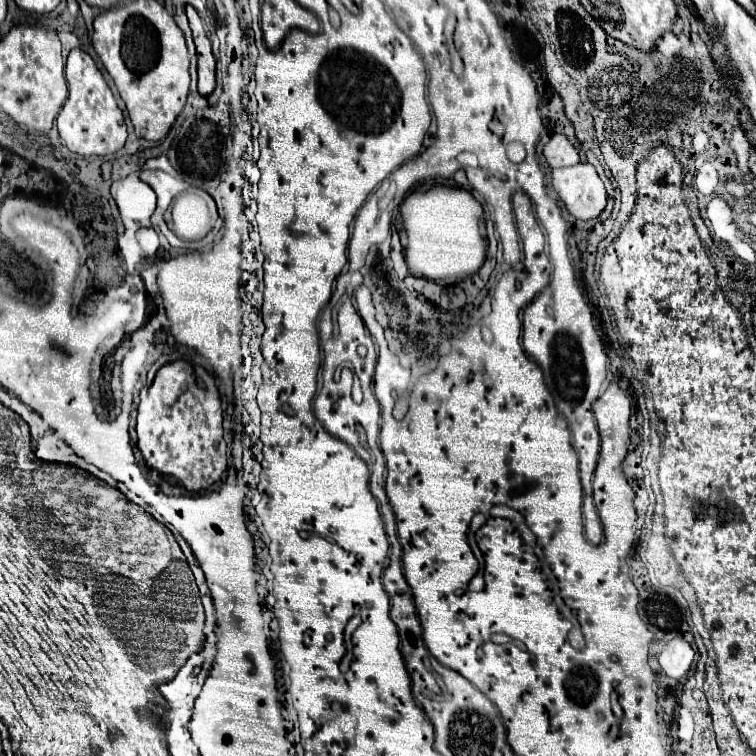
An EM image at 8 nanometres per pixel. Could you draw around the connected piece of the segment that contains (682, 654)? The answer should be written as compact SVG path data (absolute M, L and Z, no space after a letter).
M671 639L659 655L659 665L667 677L681 679L691 669L693 655L695 653L685 639Z

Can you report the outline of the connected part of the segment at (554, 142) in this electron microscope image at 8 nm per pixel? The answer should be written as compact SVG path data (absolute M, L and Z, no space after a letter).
M553 135L543 147L543 155L551 167L569 167L579 163L579 151L569 143L565 135Z

